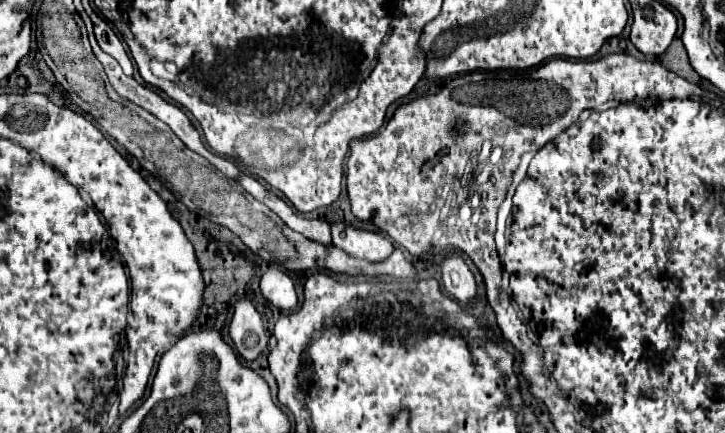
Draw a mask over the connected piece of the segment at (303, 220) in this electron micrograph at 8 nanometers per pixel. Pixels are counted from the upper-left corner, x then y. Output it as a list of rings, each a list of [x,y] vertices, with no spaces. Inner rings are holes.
[[[243,175],[239,179],[239,183],[257,201],[265,203],[273,213],[277,213],[287,227],[291,227],[293,231],[297,231],[297,233],[305,235],[307,239],[313,239],[313,241],[317,241],[321,245],[331,245],[331,225],[327,221],[307,219],[307,217],[299,215],[297,211],[293,211],[293,207],[289,203],[285,203],[283,199],[279,199],[271,189],[267,189],[265,185],[261,185],[261,181],[257,181],[251,175]]]

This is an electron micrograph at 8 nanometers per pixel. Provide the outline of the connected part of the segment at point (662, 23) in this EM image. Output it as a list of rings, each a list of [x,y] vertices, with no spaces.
[[[633,7],[631,43],[645,55],[661,55],[677,33],[677,18],[667,7]]]

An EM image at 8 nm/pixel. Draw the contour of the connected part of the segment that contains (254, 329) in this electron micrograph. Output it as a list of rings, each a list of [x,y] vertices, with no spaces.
[[[237,301],[229,323],[229,337],[245,361],[255,361],[267,347],[269,335],[263,329],[261,315],[255,311],[251,301]]]

